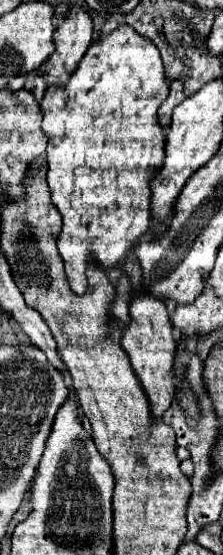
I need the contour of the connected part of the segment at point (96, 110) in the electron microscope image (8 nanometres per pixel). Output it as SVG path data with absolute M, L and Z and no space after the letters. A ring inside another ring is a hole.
M119 25L105 37L91 41L77 69L63 85L49 85L41 99L43 133L47 135L47 183L51 201L63 217L63 229L57 239L65 261L65 273L75 293L87 289L87 261L95 259L99 267L113 269L125 259L131 245L149 229L149 179L161 167L165 129L159 123L157 109L169 95L163 61L155 43L139 35L129 25Z

